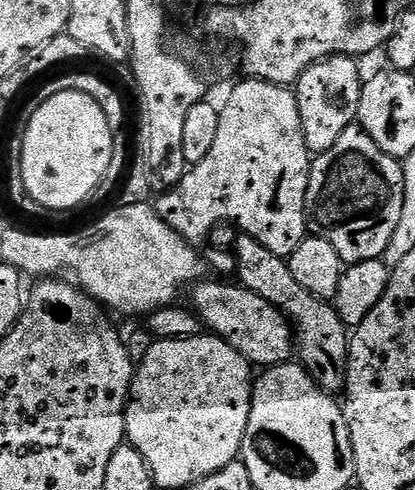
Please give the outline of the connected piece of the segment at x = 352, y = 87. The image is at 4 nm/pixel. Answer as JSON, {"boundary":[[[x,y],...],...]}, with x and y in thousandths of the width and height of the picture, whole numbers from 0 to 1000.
{"boundary":[[[802,114],[773,122],[769,131],[749,131],[723,153],[708,186],[718,233],[728,241],[728,273],[745,312],[769,314],[795,306],[824,269],[860,251],[870,178],[860,161],[860,124],[843,114]]]}

